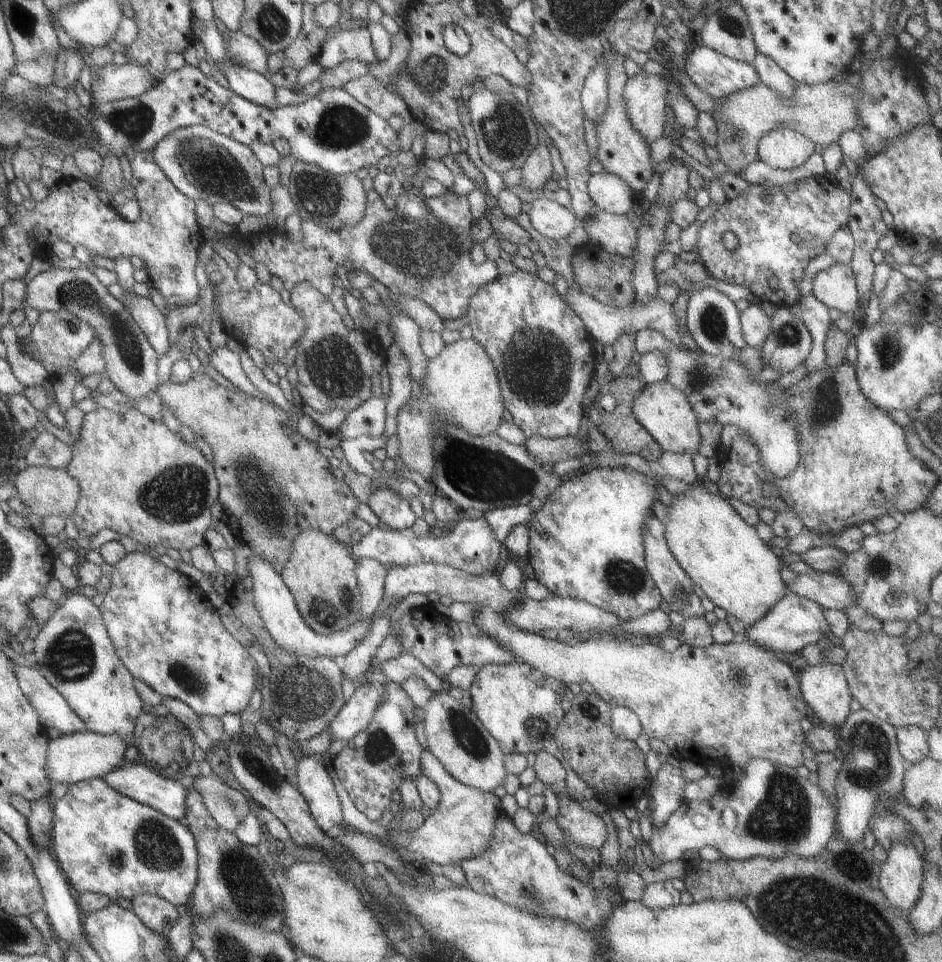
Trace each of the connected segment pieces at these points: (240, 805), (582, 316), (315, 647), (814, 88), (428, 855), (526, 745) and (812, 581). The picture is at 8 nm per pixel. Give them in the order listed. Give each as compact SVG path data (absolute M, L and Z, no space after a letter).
M209 773L208 775L199 774L199 776L193 776L193 778L185 776L180 780L180 784L185 788L186 792L199 792L203 808L206 809L209 816L213 818L213 822L215 822L221 830L233 833L235 826L237 826L239 822L242 822L245 816L250 814L249 808L247 807L247 800L243 794L237 790L233 790L233 788L229 788L229 786L213 773Z
M567 288L567 292L562 296L567 302L567 306L575 312L575 315L581 320L584 330L589 336L602 344L603 347L612 345L615 338L618 338L625 332L639 332L639 330L649 329L659 332L663 338L673 342L677 347L684 348L678 334L677 320L671 305L658 296L649 298L645 304L634 304L624 308L613 307L612 305L601 305L589 296L580 292L576 288Z
M247 556L247 574L252 579L252 600L253 608L257 610L259 618L265 628L265 632L269 638L273 640L273 644L278 650L297 656L297 658L315 658L317 656L327 656L329 658L339 659L345 655L369 630L371 626L371 618L351 624L344 630L329 634L329 636L321 636L317 632L313 632L307 624L303 623L299 612L294 604L294 600L287 590L287 586L283 584L280 574L273 572L273 566L267 564L263 558L259 556Z
M828 81L822 84L795 83L791 96L781 96L775 90L767 88L763 82L757 82L751 87L729 92L723 98L713 98L716 99L718 111L714 116L708 113L704 114L711 116L715 120L715 124L717 124L715 150L722 157L722 163L729 169L728 175L737 176L741 170L756 160L759 138L763 134L771 132L771 130L777 128L793 130L805 136L807 140L811 140L813 145L821 146L821 148L826 148L832 142L835 142L841 132L852 131L853 126L855 126L855 120L857 120L855 92L857 92L857 86L853 86L853 84L847 84L845 81Z
M426 749L419 754L419 768L421 773L435 784L439 801L435 809L431 810L431 814L416 828L403 828L400 820L391 817L380 819L379 824L384 827L388 846L392 840L395 842L393 849L398 846L405 849L419 863L426 861L439 865L454 864L479 856L489 846L489 836L500 808L499 798L491 792L482 792L456 782Z
M507 662L507 664L485 664L474 674L469 695L471 695L470 711L479 723L489 732L489 735L499 746L499 750L506 753L526 755L537 751L549 752L565 770L563 786L575 802L585 801L594 796L593 790L585 786L578 776L567 768L567 764L553 742L553 730L563 718L564 711L560 702L566 686L559 681L545 677L537 671L529 669L527 664Z
M808 570L795 574L794 580L785 586L785 594L797 594L823 608L840 610L847 606L853 607L851 586L831 573Z

